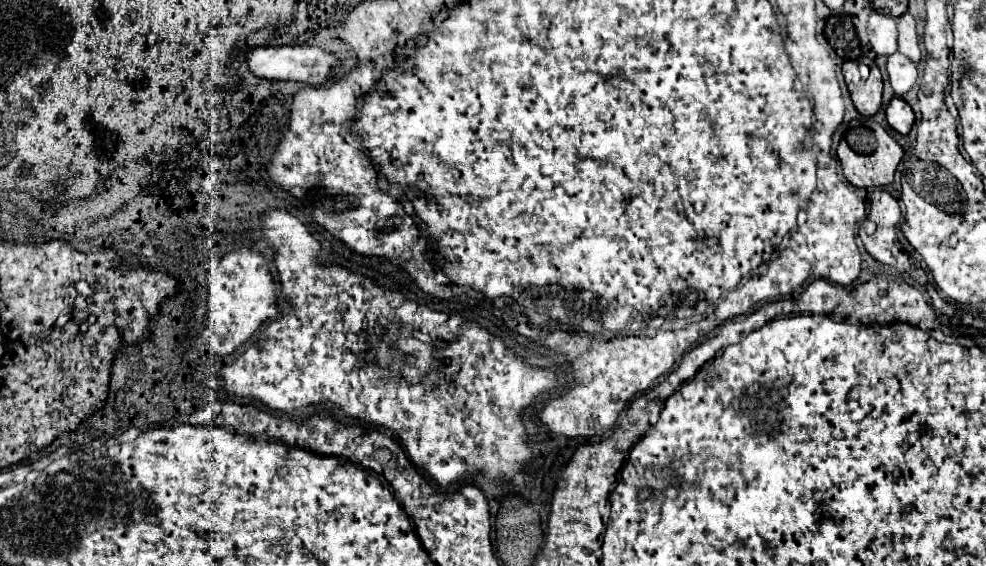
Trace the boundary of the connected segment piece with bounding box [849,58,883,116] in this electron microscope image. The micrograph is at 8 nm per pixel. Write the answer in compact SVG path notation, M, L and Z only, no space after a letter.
M861 58L861 62L865 62L871 68L871 74L867 80L861 80L859 84L849 84L849 94L861 116L873 116L881 108L881 92L883 92L881 72L873 60Z

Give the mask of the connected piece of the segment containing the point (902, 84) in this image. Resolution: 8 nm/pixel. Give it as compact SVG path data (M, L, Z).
M895 52L887 58L887 72L889 72L889 82L897 96L903 96L917 82L919 76L915 62L903 56L901 52Z

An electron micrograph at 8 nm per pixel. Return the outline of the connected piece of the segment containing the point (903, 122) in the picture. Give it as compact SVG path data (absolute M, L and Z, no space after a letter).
M893 98L887 106L887 122L891 124L893 130L897 130L899 134L909 134L913 122L915 122L915 114L911 110L911 106L903 100L903 98Z

